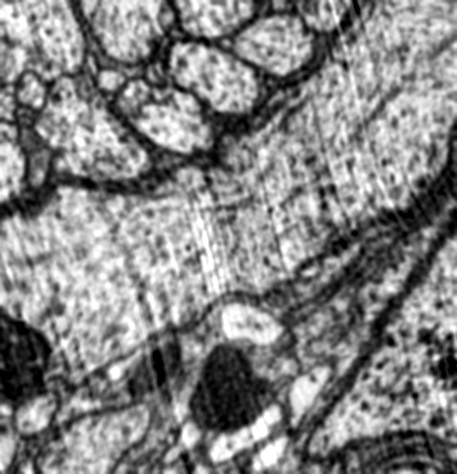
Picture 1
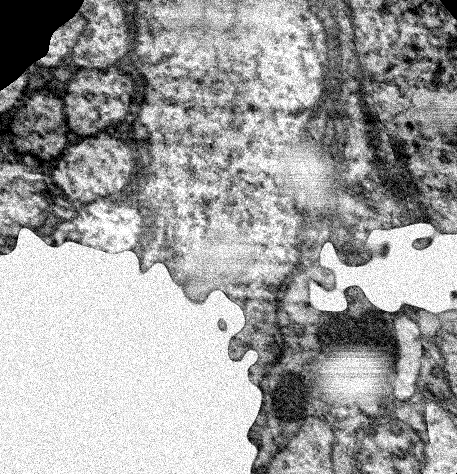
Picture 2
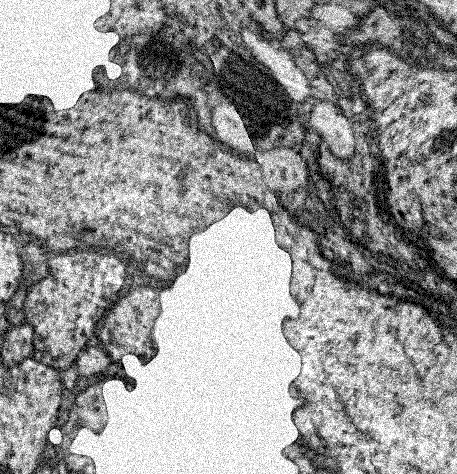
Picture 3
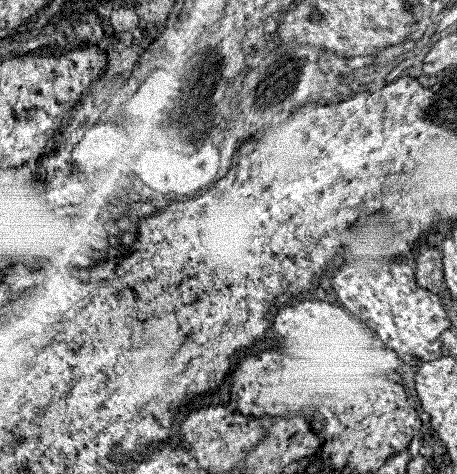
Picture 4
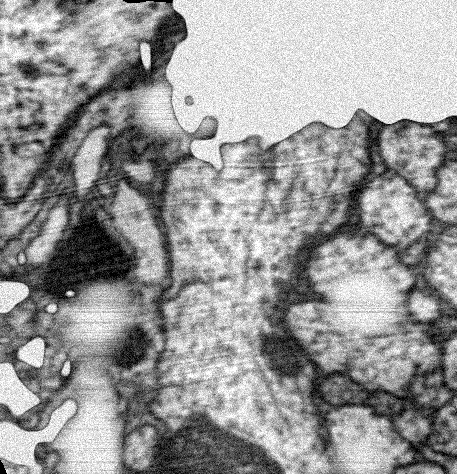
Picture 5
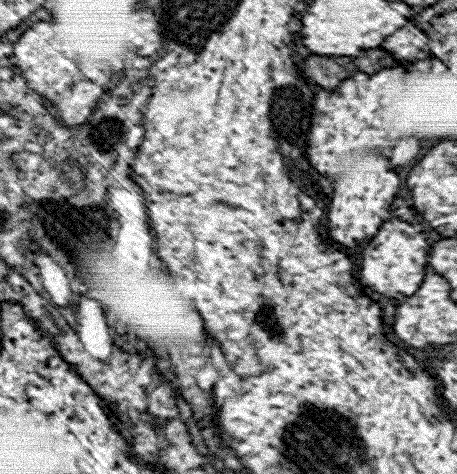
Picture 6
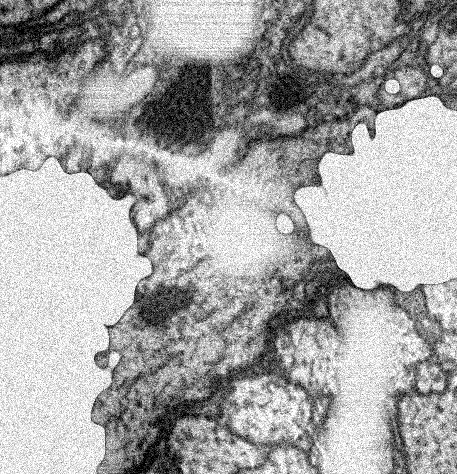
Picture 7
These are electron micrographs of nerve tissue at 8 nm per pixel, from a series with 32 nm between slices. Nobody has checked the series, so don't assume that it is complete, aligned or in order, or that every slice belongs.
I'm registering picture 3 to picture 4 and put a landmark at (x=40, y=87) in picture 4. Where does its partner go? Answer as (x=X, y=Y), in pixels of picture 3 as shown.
(x=415, y=99)

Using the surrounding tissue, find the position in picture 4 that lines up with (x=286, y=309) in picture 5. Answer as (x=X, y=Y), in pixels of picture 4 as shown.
(x=335, y=272)

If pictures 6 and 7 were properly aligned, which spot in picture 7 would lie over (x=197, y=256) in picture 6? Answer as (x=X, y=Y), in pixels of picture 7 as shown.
(x=202, y=230)

